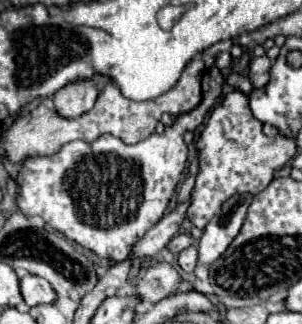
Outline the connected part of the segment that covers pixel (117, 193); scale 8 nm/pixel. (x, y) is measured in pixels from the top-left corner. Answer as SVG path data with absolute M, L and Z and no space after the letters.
M209 68L203 76L203 100L191 112L175 116L173 124L167 126L163 134L151 134L147 140L127 146L111 134L99 136L95 142L71 142L65 144L57 154L47 158L27 158L21 166L17 178L17 206L25 216L41 216L45 224L63 232L69 240L75 240L83 248L91 250L99 258L113 262L127 260L133 252L137 240L153 228L165 214L177 184L183 179L187 162L187 144L183 142L185 132L193 132L207 116L207 112L217 104L223 92L223 76L219 68Z

